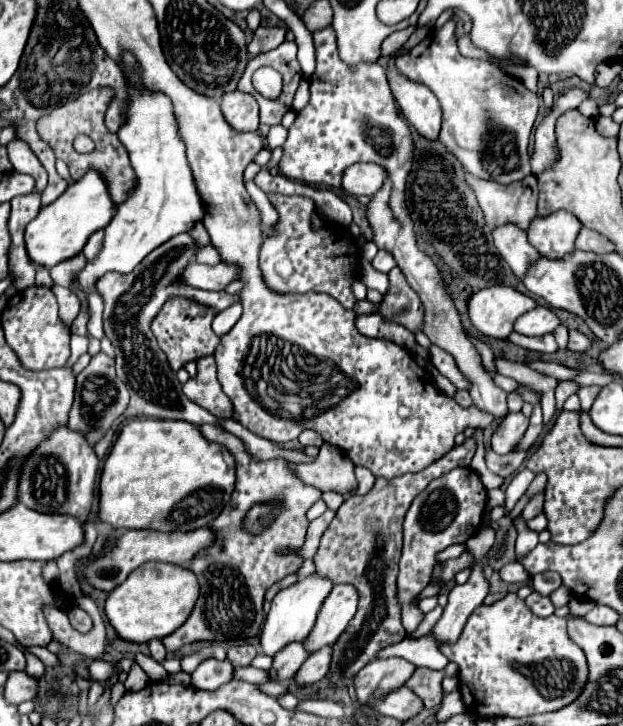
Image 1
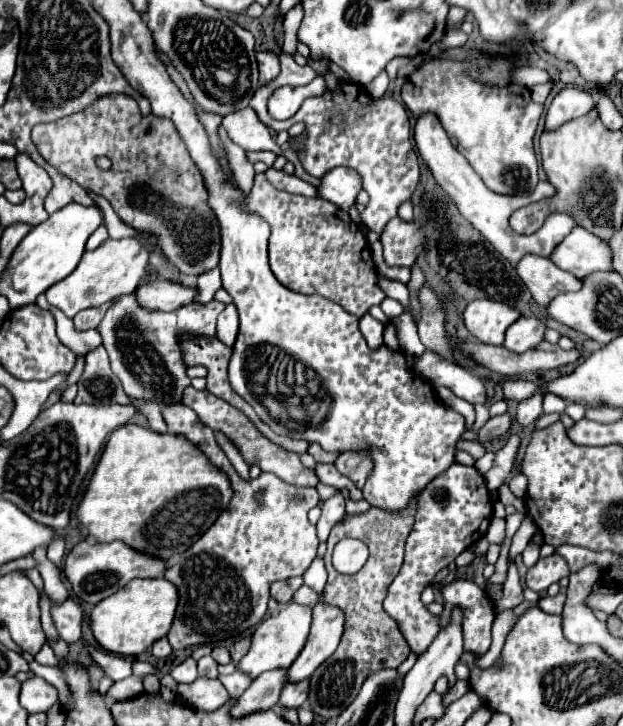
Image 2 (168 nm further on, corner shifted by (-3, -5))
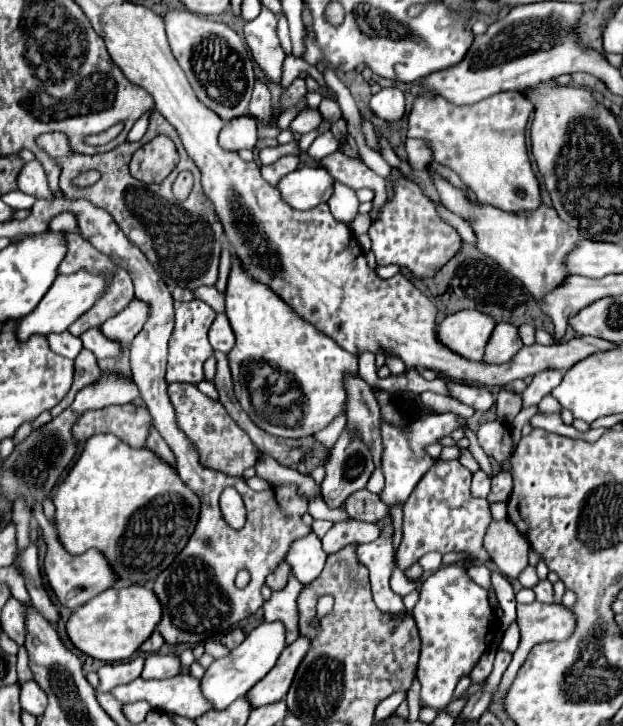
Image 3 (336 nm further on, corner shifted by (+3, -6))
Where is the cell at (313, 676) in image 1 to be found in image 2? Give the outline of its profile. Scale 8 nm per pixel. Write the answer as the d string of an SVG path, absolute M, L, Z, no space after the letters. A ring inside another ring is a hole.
M304 679L304 681L298 681L298 683L288 683L284 687L282 695L280 695L278 705L296 709L308 699L308 693L310 693L310 679Z

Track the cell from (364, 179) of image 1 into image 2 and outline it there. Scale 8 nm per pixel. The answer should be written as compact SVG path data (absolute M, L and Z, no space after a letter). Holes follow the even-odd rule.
M336 167L328 175L324 175L318 187L318 197L338 205L342 211L348 213L350 207L356 203L360 191L362 191L360 175L356 175L356 171L348 167Z

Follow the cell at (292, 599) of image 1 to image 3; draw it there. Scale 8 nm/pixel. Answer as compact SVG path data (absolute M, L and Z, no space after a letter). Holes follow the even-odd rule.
M262 622L228 656L216 658L206 668L206 674L200 680L202 696L212 704L212 710L224 710L234 700L242 698L258 680L262 680L262 676L266 676L266 672L270 672L270 668L276 664L276 660L278 660L278 656L284 648L286 648L284 624L280 624L280 622Z

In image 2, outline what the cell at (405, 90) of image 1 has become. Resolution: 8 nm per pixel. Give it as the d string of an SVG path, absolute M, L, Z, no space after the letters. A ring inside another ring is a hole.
M422 113L416 121L414 127L414 141L418 147L420 157L426 161L426 165L430 167L436 183L456 201L460 213L492 243L492 247L496 247L496 251L500 251L512 265L516 265L516 261L520 261L522 255L526 253L536 253L542 257L548 257L552 253L552 249L556 247L556 243L560 243L560 239L564 239L564 235L568 235L568 231L576 225L572 223L570 215L564 213L554 213L546 219L544 229L538 229L534 235L518 235L516 231L512 231L508 219L510 215L524 207L530 205L534 201L540 201L544 197L552 197L554 195L554 187L548 181L540 181L536 185L536 189L530 195L500 195L490 191L482 179L476 175L476 171L470 167L470 163L464 159L464 155L460 151L456 151L456 147L452 147L448 135L444 133L442 123L438 121L438 117L434 113Z

